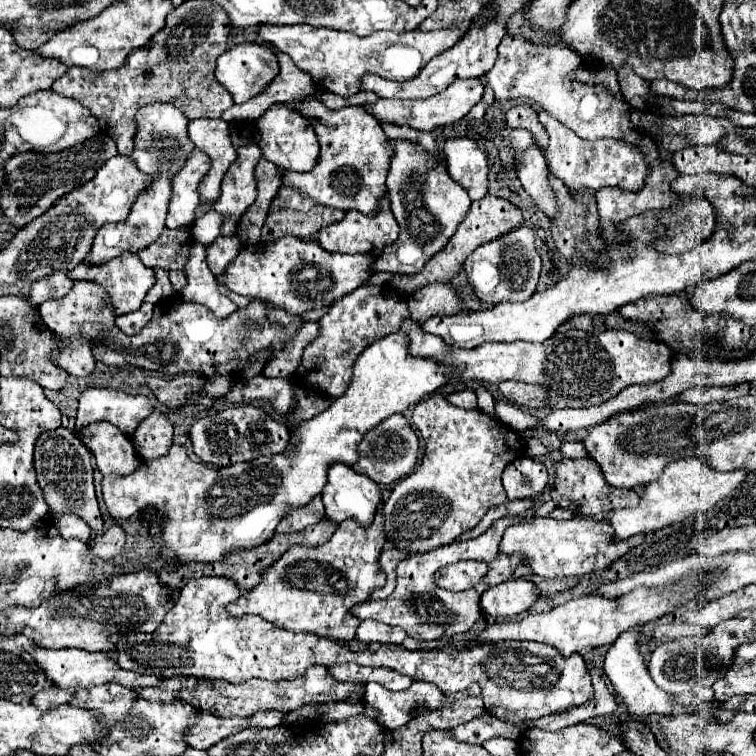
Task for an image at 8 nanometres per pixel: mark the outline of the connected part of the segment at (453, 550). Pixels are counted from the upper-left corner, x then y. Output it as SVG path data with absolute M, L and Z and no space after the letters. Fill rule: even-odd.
M537 515L497 519L497 523L493 523L485 533L481 533L479 537L475 537L471 541L463 541L463 543L455 541L451 545L429 551L425 555L411 555L409 559L405 559L397 565L397 587L385 601L359 603L351 609L351 613L359 619L377 619L387 625L397 625L403 631L407 631L409 637L413 637L417 641L435 641L441 637L453 637L453 635L469 631L475 625L475 621L481 617L481 605L479 605L481 593L493 585L499 585L499 583L511 579L519 567L527 565L525 559L517 559L517 555L501 555L501 551L499 551L499 541L501 541L501 535L505 533L505 527L511 527L513 523L519 523L525 519L533 521L533 519L537 519ZM461 559L485 561L485 563L489 563L489 573L481 579L479 585L475 585L463 593L453 593L453 591L437 587L433 573L437 569L441 569L443 565L457 563Z

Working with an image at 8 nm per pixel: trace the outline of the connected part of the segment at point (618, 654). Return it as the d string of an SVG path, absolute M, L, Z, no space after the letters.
M637 629L625 631L625 633L611 645L611 649L609 649L607 657L605 657L605 673L607 673L607 677L611 679L611 683L613 683L613 687L615 687L615 691L617 691L617 695L619 695L619 699L625 703L625 707L627 707L627 711L629 711L631 715L641 717L641 715L651 715L651 713L655 713L655 715L679 715L679 713L709 711L709 713L715 715L715 719L719 719L719 721L729 721L729 719L737 713L737 711L725 711L723 707L719 707L717 701L703 703L703 705L699 705L697 709L685 709L685 707L681 707L681 705L675 707L675 705L671 703L671 701L673 701L673 695L667 693L667 691L663 691L663 689L659 689L659 687L655 685L655 681L651 679L651 675L649 675L649 671L647 671L647 667L645 667L645 663L643 663L643 657L641 657L641 653L639 653L639 643L637 643L637 639L639 639L639 631L637 631Z

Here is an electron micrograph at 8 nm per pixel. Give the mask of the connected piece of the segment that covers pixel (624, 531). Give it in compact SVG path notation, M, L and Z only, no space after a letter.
M679 459L675 463L669 463L665 471L661 473L659 479L653 483L647 483L641 501L635 509L619 509L619 511L609 511L609 513L599 513L595 519L609 519L609 523L615 529L615 539L629 539L639 533L647 531L657 531L663 529L671 523L679 523L687 517L699 515L709 511L713 505L717 505L721 499L725 499L731 491L735 491L751 471L713 471L705 459Z

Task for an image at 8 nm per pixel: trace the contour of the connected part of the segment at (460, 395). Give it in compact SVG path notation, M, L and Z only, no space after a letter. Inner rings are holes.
M463 389L463 391L455 391L455 393L449 393L445 397L451 405L457 405L457 407L463 407L463 409L477 409L477 397L471 389Z

